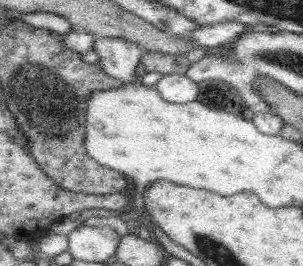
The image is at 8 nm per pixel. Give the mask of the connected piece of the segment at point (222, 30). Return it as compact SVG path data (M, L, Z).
M229 21L224 23L213 23L205 26L200 26L199 28L196 28L192 33L190 33L190 35L184 36L189 36L189 39L191 39L193 43L197 43L197 45L201 45L201 47L221 47L223 44L229 44L232 40L235 40L238 35L244 33L248 29L251 29L251 25L246 23L238 23L237 21Z

